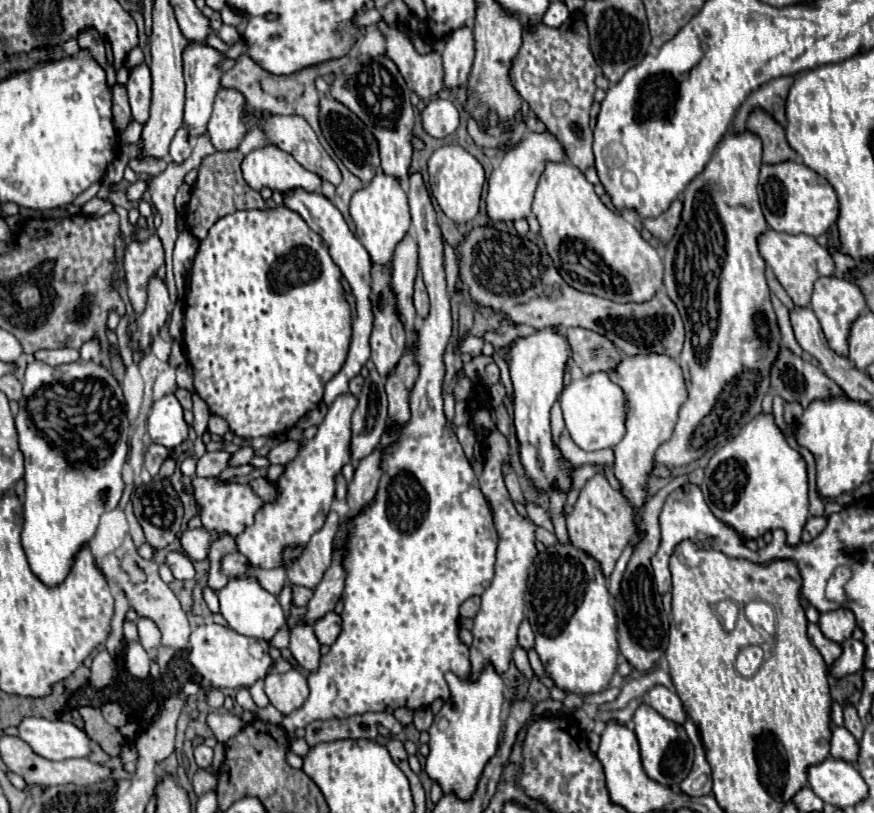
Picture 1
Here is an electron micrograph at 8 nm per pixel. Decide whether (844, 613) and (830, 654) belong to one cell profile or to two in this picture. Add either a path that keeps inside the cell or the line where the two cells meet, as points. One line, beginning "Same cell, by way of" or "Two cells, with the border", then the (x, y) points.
Two cells, with the border (817, 624), (820, 627), (820, 630), (822, 630), (822, 632), (824, 633), (824, 636), (827, 636), (830, 640), (834, 640), (834, 642), (841, 643)

